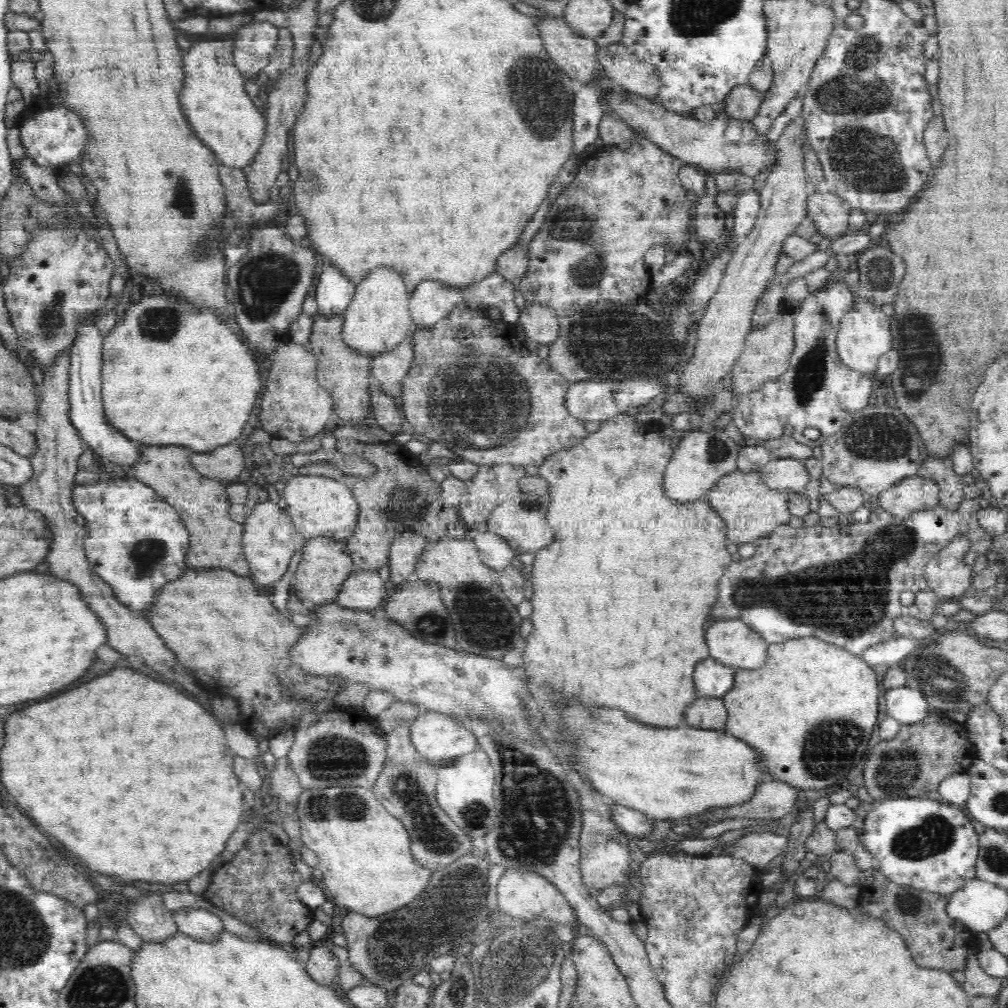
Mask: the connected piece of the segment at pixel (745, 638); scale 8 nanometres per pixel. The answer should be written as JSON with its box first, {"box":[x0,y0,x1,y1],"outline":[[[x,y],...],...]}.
{"box":[705,617,769,670],"outline":[[[732,617],[716,622],[705,634],[709,656],[722,664],[754,670],[766,662],[769,644],[744,620]]]}

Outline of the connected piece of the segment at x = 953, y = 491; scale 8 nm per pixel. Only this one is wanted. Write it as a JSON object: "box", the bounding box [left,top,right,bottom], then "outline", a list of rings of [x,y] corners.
{"box":[916,457,964,510],"outline":[[[927,457],[918,470],[916,476],[923,479],[932,479],[939,486],[939,506],[946,510],[957,510],[964,500],[961,477],[955,473],[950,457]]]}

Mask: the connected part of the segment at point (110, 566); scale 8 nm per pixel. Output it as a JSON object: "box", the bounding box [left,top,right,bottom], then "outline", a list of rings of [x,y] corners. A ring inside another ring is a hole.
{"box":[73,476,190,615],"outline":[[[130,476],[128,480],[110,480],[94,484],[76,484],[73,486],[73,503],[76,505],[77,514],[84,517],[85,544],[87,562],[91,570],[98,575],[104,583],[108,583],[114,596],[122,604],[129,607],[138,615],[152,606],[157,592],[170,580],[178,578],[188,569],[185,563],[190,548],[190,530],[177,513],[177,509],[165,499],[157,495],[154,488],[150,488],[144,481]]]}

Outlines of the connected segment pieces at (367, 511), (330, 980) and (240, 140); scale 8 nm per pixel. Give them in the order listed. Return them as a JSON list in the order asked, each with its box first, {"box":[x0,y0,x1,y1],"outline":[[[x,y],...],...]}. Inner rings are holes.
[{"box":[299,439,448,571],"outline":[[[338,439],[335,449],[345,456],[359,456],[374,465],[375,472],[369,477],[358,477],[345,473],[340,467],[322,461],[310,463],[299,468],[299,473],[313,473],[314,476],[327,476],[338,480],[353,492],[360,512],[354,534],[344,540],[356,570],[378,571],[380,566],[389,564],[389,550],[396,536],[409,531],[422,535],[428,544],[434,543],[447,534],[448,516],[440,516],[444,499],[441,487],[428,475],[426,466],[418,456],[410,453],[405,446],[390,440],[389,442],[364,443],[356,439]]]},{"box":[305,943,339,986],"outline":[[[322,943],[311,946],[305,969],[318,984],[335,986],[339,973],[339,959]]]},{"box":[182,39,266,168],"outline":[[[234,39],[198,40],[185,54],[184,71],[186,88],[182,88],[182,108],[190,112],[190,124],[198,128],[200,140],[206,140],[208,147],[215,153],[221,165],[232,168],[244,168],[256,158],[265,140],[266,119],[252,103],[252,98],[246,94],[246,78],[233,63]]]}]

